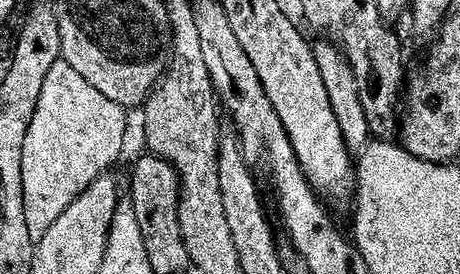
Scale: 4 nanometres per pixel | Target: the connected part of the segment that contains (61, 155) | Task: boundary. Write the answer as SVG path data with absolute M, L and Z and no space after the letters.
M67 62L55 63L54 71L45 76L45 88L41 88L21 152L23 212L28 239L43 238L57 216L61 216L89 184L112 169L110 166L123 154L127 114L124 107L101 96L85 76L73 72Z

